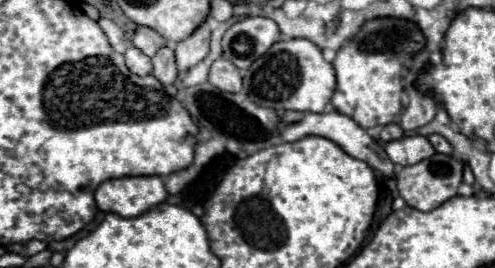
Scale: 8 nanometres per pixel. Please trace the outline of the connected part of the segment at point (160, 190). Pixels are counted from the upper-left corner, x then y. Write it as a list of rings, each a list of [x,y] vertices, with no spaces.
[[[125,176],[103,182],[95,192],[99,210],[125,218],[139,216],[149,208],[165,202],[167,190],[161,176]]]

